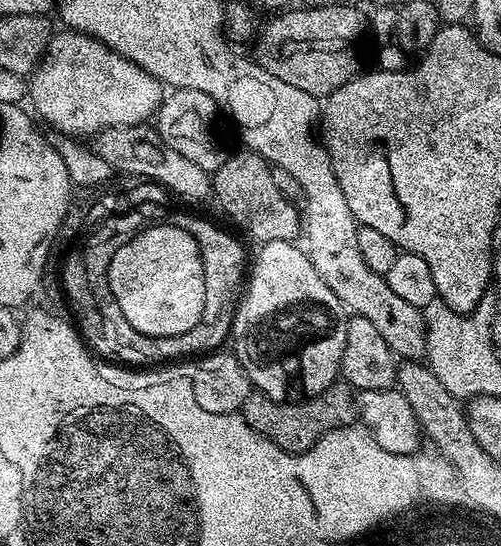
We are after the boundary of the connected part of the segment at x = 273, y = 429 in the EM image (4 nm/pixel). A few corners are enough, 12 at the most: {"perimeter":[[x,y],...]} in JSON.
{"perimeter":[[336,381],[315,399],[251,393],[243,419],[283,451],[307,451],[357,419],[357,395]]}

